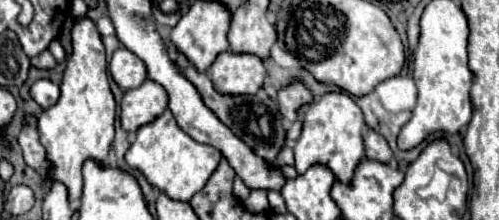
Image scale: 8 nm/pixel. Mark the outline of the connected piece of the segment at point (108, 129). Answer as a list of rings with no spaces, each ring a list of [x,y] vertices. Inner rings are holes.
[[[88,17],[76,21],[72,29],[72,49],[74,51],[66,63],[60,85],[60,99],[38,119],[40,141],[50,163],[50,171],[48,177],[42,179],[42,187],[50,189],[52,183],[64,183],[68,189],[68,201],[74,201],[82,195],[82,165],[86,159],[94,159],[96,163],[106,165],[108,151],[114,141],[116,119],[116,103],[106,75],[104,45],[96,25]]]

